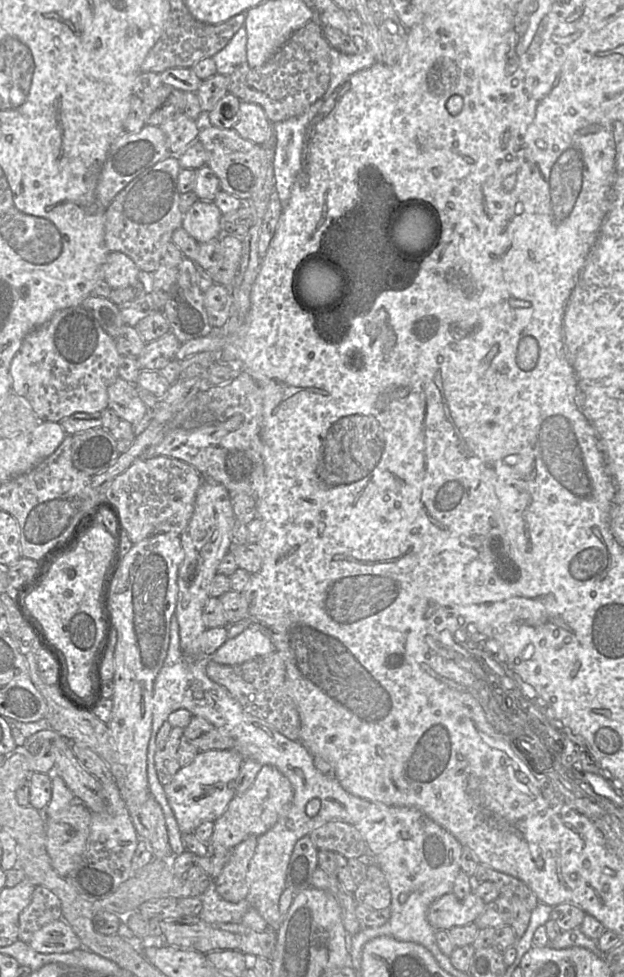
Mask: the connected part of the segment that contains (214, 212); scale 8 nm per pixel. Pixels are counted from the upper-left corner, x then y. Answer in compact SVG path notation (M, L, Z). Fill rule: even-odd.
M213 201L195 202L183 215L183 228L199 244L222 235L220 218L222 214Z

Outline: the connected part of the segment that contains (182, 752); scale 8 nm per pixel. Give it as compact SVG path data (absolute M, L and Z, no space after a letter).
M172 727L164 747L157 750L154 756L155 770L161 784L168 784L181 768L195 759L198 753L199 751L186 740L184 730Z

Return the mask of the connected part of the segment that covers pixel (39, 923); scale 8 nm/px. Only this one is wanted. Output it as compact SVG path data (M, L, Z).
M35 886L30 904L19 916L19 940L28 944L36 931L61 919L59 898L49 889Z

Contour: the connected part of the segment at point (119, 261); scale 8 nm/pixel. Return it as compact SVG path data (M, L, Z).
M109 252L103 268L103 276L111 289L125 288L138 282L140 270L121 252Z

